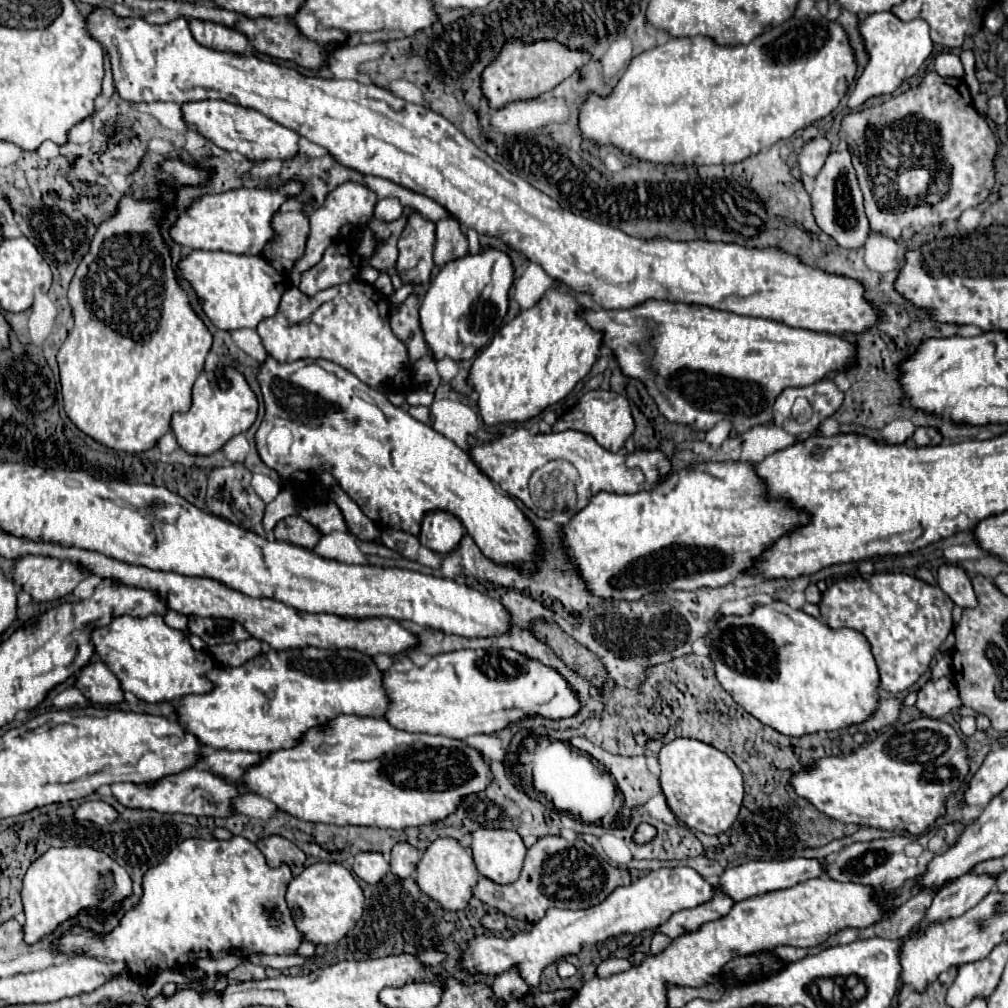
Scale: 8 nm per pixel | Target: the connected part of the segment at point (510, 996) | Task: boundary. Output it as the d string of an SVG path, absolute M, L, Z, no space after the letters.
M516 969L512 971L506 971L502 975L498 975L492 983L492 993L494 993L494 999L496 1001L514 1001L518 999L520 995L526 995L528 993L528 985L524 983L524 979L518 975Z

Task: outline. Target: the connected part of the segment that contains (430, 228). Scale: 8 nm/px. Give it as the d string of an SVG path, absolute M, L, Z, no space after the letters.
M410 213L408 217L408 225L406 229L402 231L402 237L398 241L398 275L402 277L402 283L426 283L430 279L430 273L432 273L432 267L434 267L434 259L432 259L432 251L434 251L434 243L436 243L436 225L422 217L420 213Z

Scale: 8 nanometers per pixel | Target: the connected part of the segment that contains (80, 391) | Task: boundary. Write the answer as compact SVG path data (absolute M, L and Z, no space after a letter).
M166 159L160 163L162 175L160 197L134 199L124 195L118 211L102 221L90 251L82 257L76 275L68 289L68 299L74 313L74 329L58 351L60 383L64 409L72 423L96 439L98 443L118 451L148 451L170 429L170 419L176 411L188 411L192 405L192 385L204 369L206 355L212 347L212 333L192 309L188 293L180 287L170 259L170 247L162 235L162 217L174 205L176 193L182 187L204 187L214 177L214 169L188 165L182 159Z

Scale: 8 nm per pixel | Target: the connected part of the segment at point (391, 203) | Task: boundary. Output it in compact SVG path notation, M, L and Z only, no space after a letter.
M384 197L384 199L378 199L376 207L374 207L374 217L378 221L384 221L384 223L392 223L396 219L402 217L402 203L398 201L398 197Z

